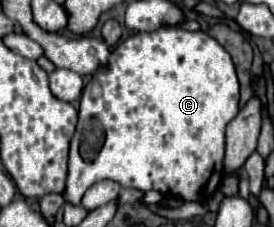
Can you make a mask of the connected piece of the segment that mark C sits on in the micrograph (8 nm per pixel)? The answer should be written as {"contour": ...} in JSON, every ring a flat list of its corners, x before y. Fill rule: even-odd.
{"contour":[[158,28,154,32,136,32,124,38,110,52,108,66,98,70,82,90,78,126,70,142,64,200,80,204,82,194,92,184,100,180,114,180,120,182,122,188,136,188,142,192,158,190,162,196,206,204,222,182,224,130,238,114,238,100,238,78,232,58,206,32]]}

